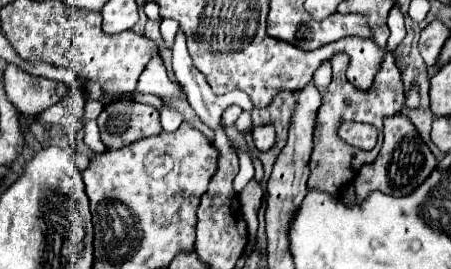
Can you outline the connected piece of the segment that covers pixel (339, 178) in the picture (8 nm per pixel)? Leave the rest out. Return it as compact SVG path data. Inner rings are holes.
M337 54L331 60L333 66L333 80L327 86L327 90L323 90L323 104L317 112L317 128L315 128L315 140L313 140L313 152L311 152L311 176L309 176L309 188L315 190L327 190L327 194L335 194L335 198L341 194L341 188L347 186L347 182L353 182L357 170L365 164L371 164L380 152L383 143L383 121L386 117L399 114L405 94L403 94L403 82L401 82L401 72L395 66L395 58L393 54L387 54L383 64L381 64L381 72L377 74L373 86L367 92L357 90L355 86L349 84L349 80L345 78L347 66L349 66L349 58L345 54ZM350 114L355 114L355 121L368 123L376 127L378 130L378 141L375 150L371 152L361 152L357 148L347 146L345 142L341 142L337 138L337 128L344 119L350 118Z

